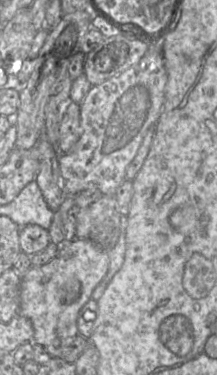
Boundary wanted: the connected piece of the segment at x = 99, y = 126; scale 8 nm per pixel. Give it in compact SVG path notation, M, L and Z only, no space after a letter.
M162 39L149 41L147 53L138 63L122 73L94 85L80 105L80 137L75 146L59 156L62 188L66 196L75 196L89 187L97 187L103 195L114 196L126 180L126 169L137 154L146 132L158 121L165 100L168 80L161 49Z

